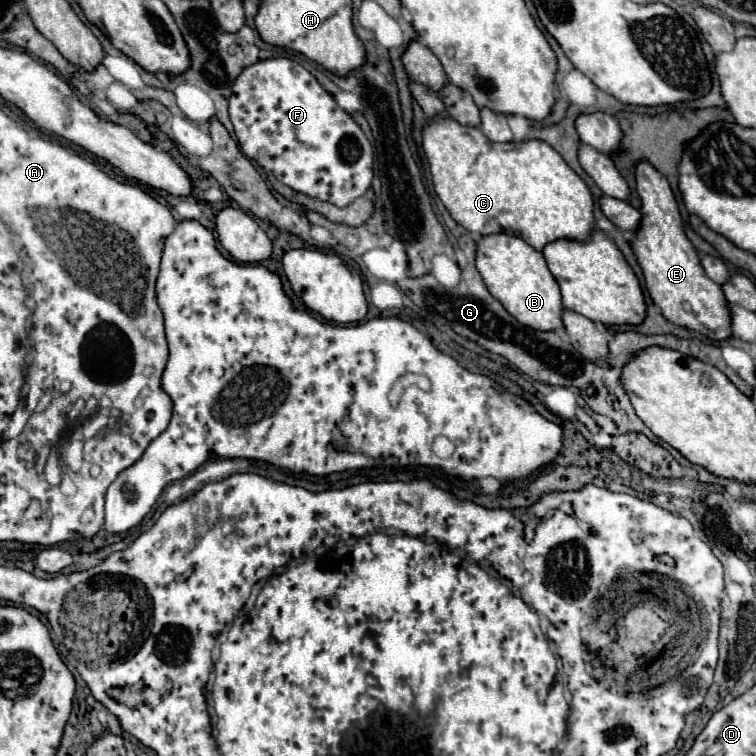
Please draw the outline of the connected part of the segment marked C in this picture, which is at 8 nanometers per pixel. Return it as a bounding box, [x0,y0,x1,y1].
[421,115,593,251]

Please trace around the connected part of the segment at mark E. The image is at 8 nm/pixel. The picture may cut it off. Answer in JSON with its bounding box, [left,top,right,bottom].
[631,161,731,341]

